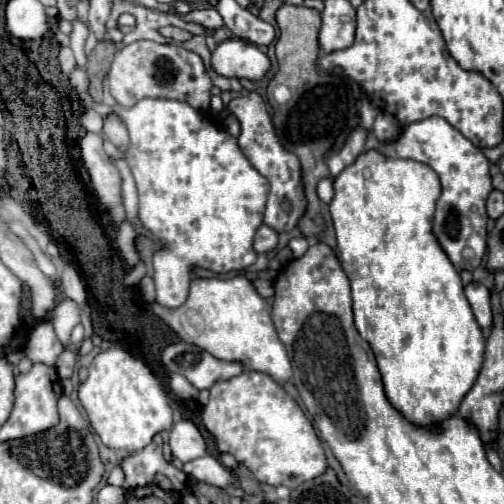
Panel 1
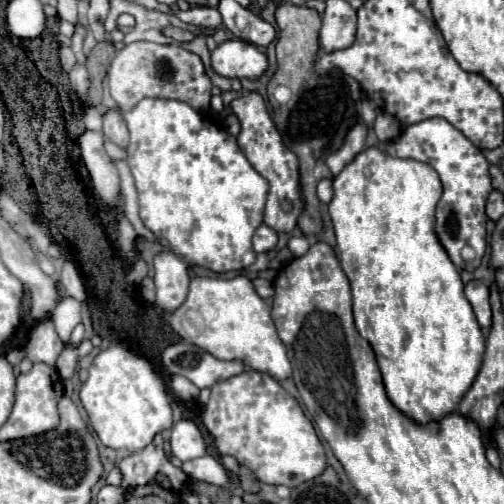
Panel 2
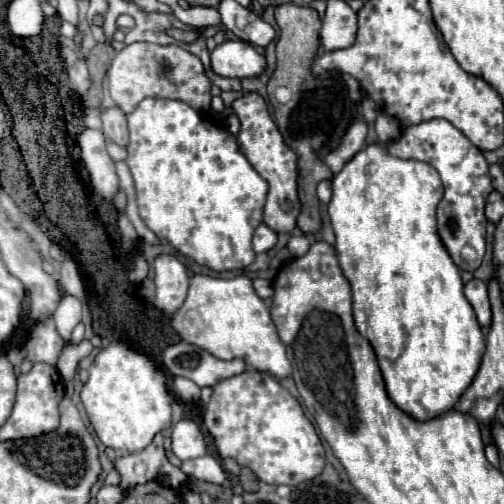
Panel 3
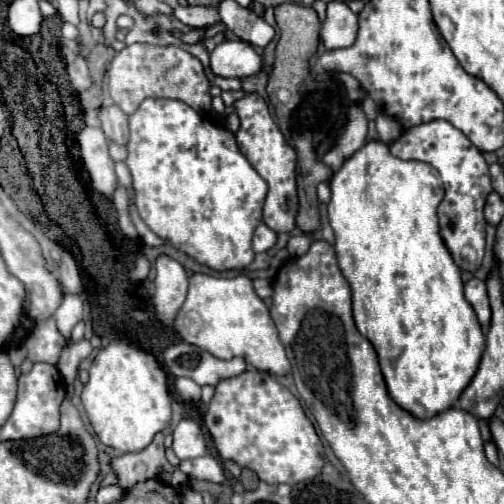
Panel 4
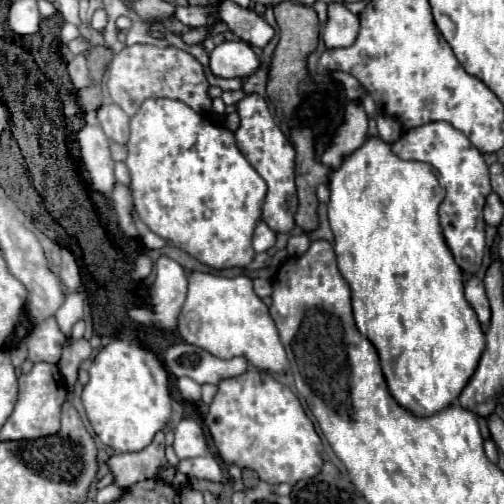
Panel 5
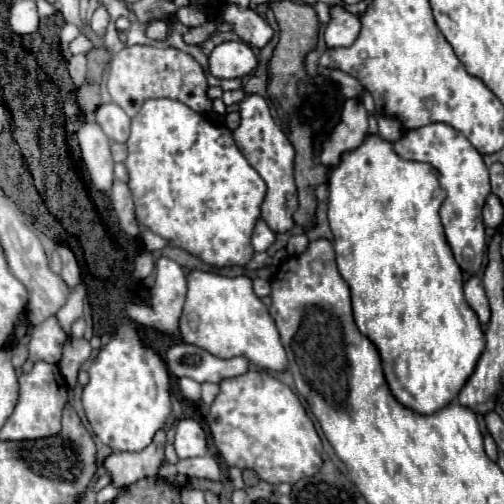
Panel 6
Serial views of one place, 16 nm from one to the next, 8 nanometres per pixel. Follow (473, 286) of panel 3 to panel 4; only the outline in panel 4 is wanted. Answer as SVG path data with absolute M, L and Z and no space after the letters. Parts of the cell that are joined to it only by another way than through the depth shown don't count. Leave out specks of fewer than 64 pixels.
M472 278L464 286L464 294L466 294L466 300L474 308L478 322L482 326L488 326L490 324L490 304L488 304L488 294L486 294L486 284L478 278Z

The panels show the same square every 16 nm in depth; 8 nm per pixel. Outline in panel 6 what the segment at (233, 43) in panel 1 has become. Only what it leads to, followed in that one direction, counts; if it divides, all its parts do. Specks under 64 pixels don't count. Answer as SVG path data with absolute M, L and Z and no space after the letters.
M222 42L210 54L210 72L216 78L244 78L258 66L258 56L244 42Z

